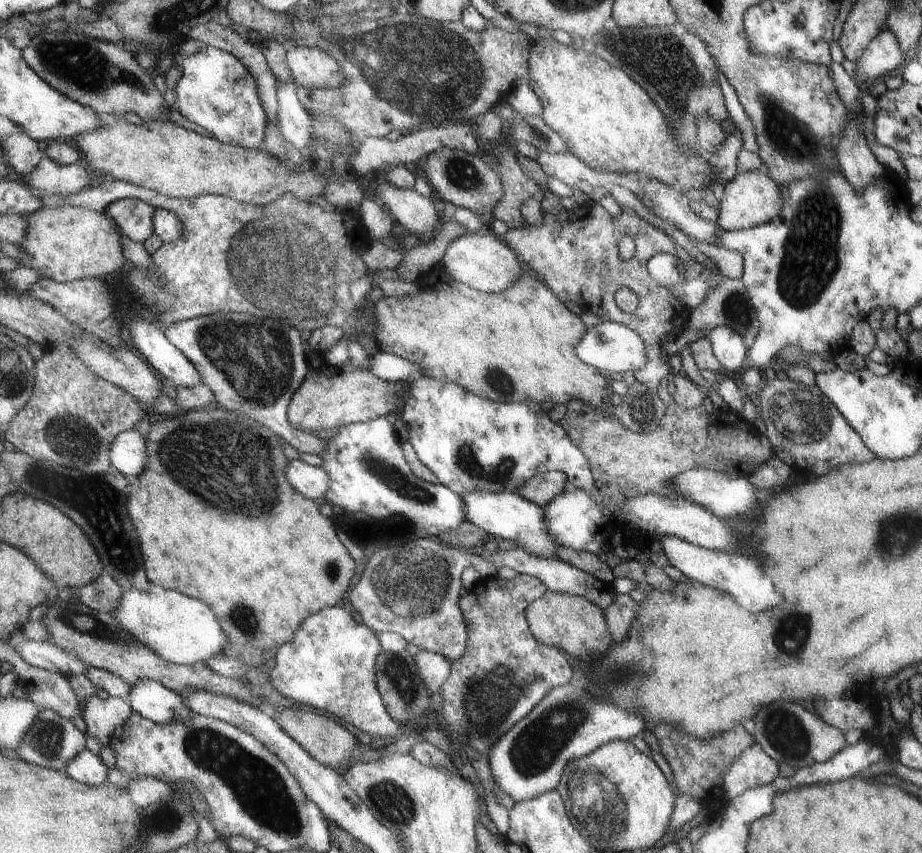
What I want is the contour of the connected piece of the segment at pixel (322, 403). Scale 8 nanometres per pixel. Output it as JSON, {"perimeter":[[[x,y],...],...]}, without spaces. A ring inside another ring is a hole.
{"perimeter":[[[341,368],[335,376],[323,376],[319,372],[311,372],[307,382],[299,388],[299,394],[291,400],[287,422],[293,430],[303,434],[321,434],[327,430],[343,430],[351,424],[375,422],[375,418],[383,418],[389,412],[399,410],[399,394],[403,394],[403,382],[385,382],[373,376],[367,370],[349,370]]]}

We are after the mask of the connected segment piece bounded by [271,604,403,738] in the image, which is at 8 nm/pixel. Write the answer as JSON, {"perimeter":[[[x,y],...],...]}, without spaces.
{"perimeter":[[[347,604],[311,614],[295,638],[285,642],[271,670],[273,686],[289,700],[303,708],[315,708],[339,718],[371,736],[393,736],[403,730],[397,720],[387,714],[383,696],[379,694],[379,656],[383,654],[379,634],[351,616]]]}

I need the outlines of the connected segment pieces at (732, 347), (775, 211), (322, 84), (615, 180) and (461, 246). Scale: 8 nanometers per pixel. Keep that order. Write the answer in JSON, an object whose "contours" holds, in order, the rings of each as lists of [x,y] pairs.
{"contours":[[[[719,326],[711,334],[711,344],[713,344],[713,352],[715,352],[715,358],[719,360],[719,364],[723,368],[727,368],[731,374],[735,374],[737,368],[741,366],[743,358],[747,356],[741,336],[731,332],[731,328],[727,328],[727,326]]],[[[745,172],[735,174],[725,184],[723,198],[719,202],[719,220],[717,224],[723,228],[723,232],[739,232],[739,230],[751,230],[755,226],[763,226],[763,222],[771,222],[771,218],[779,218],[783,210],[783,198],[777,190],[775,182],[769,176],[763,176],[759,172]]],[[[297,46],[287,54],[291,80],[301,88],[339,88],[345,82],[343,68],[327,54]]],[[[539,152],[537,156],[539,166],[547,176],[557,178],[565,186],[575,186],[579,180],[587,182],[591,188],[605,188],[615,190],[617,186],[625,186],[621,174],[609,174],[609,172],[595,172],[587,164],[583,164],[577,156],[563,152],[563,154],[551,154],[551,152]]],[[[471,230],[447,248],[443,266],[453,278],[481,292],[507,290],[511,282],[515,282],[515,278],[519,278],[525,270],[525,266],[521,264],[521,258],[497,234],[483,234],[483,232],[471,232]]]]}

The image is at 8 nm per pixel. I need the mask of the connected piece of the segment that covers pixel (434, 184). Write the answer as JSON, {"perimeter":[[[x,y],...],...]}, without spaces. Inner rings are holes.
{"perimeter":[[[439,148],[437,152],[429,154],[425,160],[425,176],[435,196],[439,196],[443,202],[477,214],[493,214],[495,204],[503,198],[503,184],[499,180],[499,174],[493,172],[483,158],[467,154],[463,150]]]}

